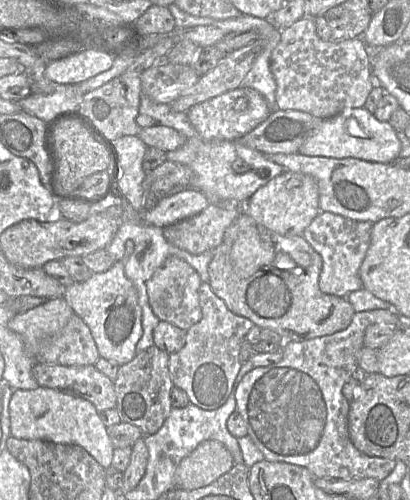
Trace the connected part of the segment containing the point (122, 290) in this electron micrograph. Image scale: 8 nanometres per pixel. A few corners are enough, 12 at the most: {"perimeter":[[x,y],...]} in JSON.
{"perimeter":[[133,249],[63,296],[89,327],[100,357],[137,354],[142,311],[124,272]]}

